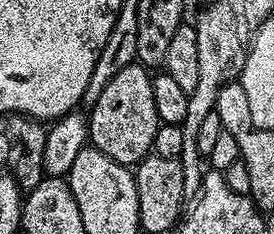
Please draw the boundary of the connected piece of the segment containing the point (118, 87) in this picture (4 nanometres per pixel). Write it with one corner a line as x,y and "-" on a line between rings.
140,64
115,72
111,84
103,88
99,100
95,100
95,108
87,114
88,141
96,150
130,168
136,167
138,162
142,162
151,153
159,125
155,112
155,95
151,93
152,87
150,71

